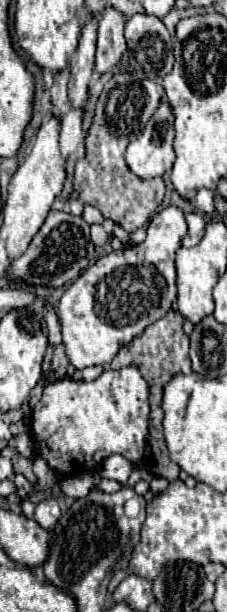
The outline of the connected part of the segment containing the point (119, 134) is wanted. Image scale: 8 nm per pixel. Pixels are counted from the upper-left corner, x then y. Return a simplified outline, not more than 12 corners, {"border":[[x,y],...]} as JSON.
{"border":[[118,73],[104,85],[76,163],[72,215],[84,207],[128,233],[162,203],[162,177],[124,161],[164,89]]}

